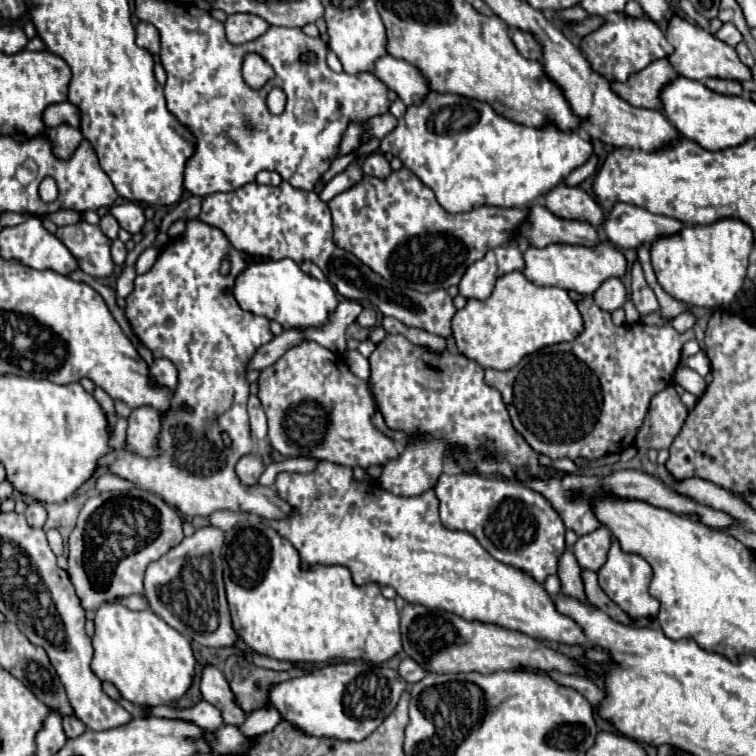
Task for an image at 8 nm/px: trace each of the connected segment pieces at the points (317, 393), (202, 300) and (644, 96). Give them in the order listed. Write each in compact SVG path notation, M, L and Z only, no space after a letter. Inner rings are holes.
M303 339L263 369L257 397L269 421L269 441L287 457L309 455L319 461L367 469L385 465L399 455L395 441L371 423L375 407L367 385L349 371L343 355L315 341Z
M189 219L185 233L159 253L155 265L147 273L135 277L135 289L127 297L125 305L125 313L135 335L151 349L155 359L165 357L177 365L179 385L171 401L171 411L161 417L163 431L159 437L159 445L163 453L159 457L145 459L135 453L123 451L109 465L109 469L119 477L133 481L141 489L161 495L169 505L177 507L181 513L191 517L195 515L209 517L215 511L235 511L235 513L249 513L261 519L285 519L287 515L293 513L293 507L289 507L289 503L285 503L273 487L263 487L263 485L245 487L235 477L235 463L239 461L239 457L253 451L253 439L249 435L249 419L247 419L249 385L245 381L245 365L257 351L257 347L273 339L273 333L269 331L269 319L243 311L233 293L225 295L225 289L233 287L237 275L241 275L245 267L249 267L245 255L233 249L229 239L225 239L225 235L217 231L217 227L209 227L199 219ZM225 255L231 261L229 275L219 273L221 259ZM181 403L189 405L193 411L191 413L183 411ZM223 431L229 433L229 437L233 439L231 447L223 445L221 441Z
M657 59L643 71L631 75L627 83L611 83L611 89L635 107L663 109L661 91L677 77L667 59Z

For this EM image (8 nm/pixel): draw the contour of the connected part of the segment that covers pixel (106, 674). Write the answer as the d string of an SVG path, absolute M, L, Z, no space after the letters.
M119 603L101 605L95 615L93 649L93 673L101 681L113 683L127 701L139 707L169 705L179 701L195 677L197 661L191 641L177 629L169 627L153 611L131 611Z

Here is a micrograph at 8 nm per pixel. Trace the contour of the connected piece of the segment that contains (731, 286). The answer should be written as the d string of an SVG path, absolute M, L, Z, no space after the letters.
M723 217L711 225L689 225L673 235L661 235L651 245L651 263L657 275L659 285L671 297L693 305L693 307L709 307L709 309L725 309L735 299L735 295L743 287L743 279L749 265L749 253L753 249L753 231L739 219Z

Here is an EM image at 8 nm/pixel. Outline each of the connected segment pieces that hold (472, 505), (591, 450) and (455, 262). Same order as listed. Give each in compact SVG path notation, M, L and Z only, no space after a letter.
M443 473L435 493L447 529L471 533L497 561L513 565L541 583L549 573L557 573L557 559L565 551L565 527L551 503L537 491L517 481L477 473Z
M591 295L577 303L577 307L583 315L585 331L575 341L543 347L533 355L523 357L519 365L507 371L485 369L485 383L501 393L513 427L537 453L549 455L551 459L599 459L633 447L653 395L673 383L673 375L681 359L681 347L689 339L695 339L693 329L679 333L671 325L653 327L643 323L625 323L617 327L611 321L611 313L601 311L601 307L593 303Z
M401 167L399 171L391 171L391 175L385 179L363 175L359 183L335 195L329 201L329 209L333 215L333 241L337 247L353 253L357 259L361 259L361 263L371 267L383 279L397 283L399 287L411 287L421 293L459 285L461 275L469 265L473 265L473 261L483 259L485 251L493 247L511 243L515 231L521 229L525 223L529 223L529 207L505 209L481 205L471 211L453 215L445 211L435 199L435 193L429 187L425 187L421 179L405 167Z

